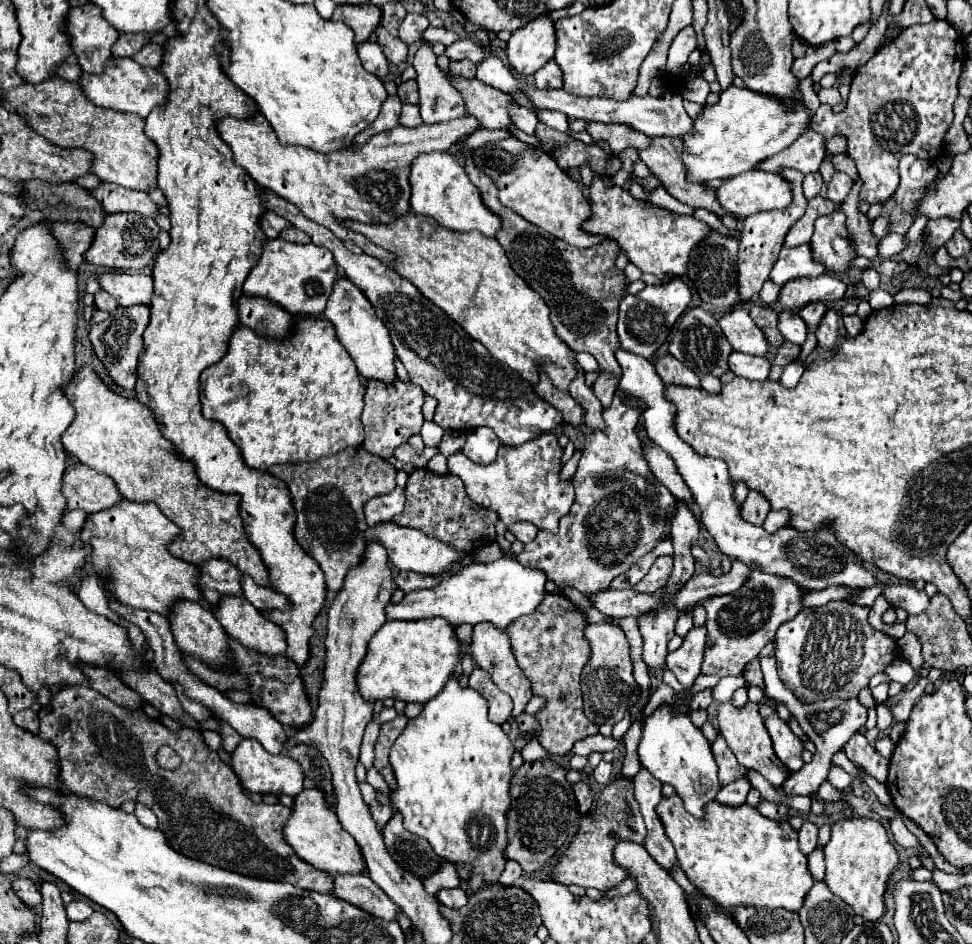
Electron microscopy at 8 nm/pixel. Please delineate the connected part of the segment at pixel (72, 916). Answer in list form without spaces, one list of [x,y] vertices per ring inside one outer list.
[[[71,902],[67,906],[67,916],[73,922],[85,922],[91,914],[93,914],[93,908],[89,904],[85,904],[85,902]]]

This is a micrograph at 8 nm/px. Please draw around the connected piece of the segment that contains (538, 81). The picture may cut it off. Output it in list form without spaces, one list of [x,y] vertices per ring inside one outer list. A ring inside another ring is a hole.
[[[551,60],[545,68],[541,68],[541,70],[533,76],[533,84],[535,84],[537,88],[553,88],[553,90],[557,90],[557,88],[563,86],[563,78],[561,78],[561,76],[563,76],[561,70],[559,70],[557,64]]]

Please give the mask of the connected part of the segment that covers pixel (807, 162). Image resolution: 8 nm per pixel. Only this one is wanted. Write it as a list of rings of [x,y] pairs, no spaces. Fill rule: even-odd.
[[[807,130],[793,142],[793,146],[787,146],[781,154],[775,154],[773,158],[767,158],[757,168],[767,172],[777,172],[779,168],[795,168],[803,174],[817,172],[819,164],[825,156],[825,138],[821,134],[815,134],[813,130]]]

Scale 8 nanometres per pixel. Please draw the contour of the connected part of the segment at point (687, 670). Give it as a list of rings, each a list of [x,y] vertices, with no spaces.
[[[705,626],[691,628],[689,634],[683,638],[679,650],[667,654],[665,668],[671,670],[683,688],[691,688],[695,678],[701,674],[703,650],[705,650]]]

